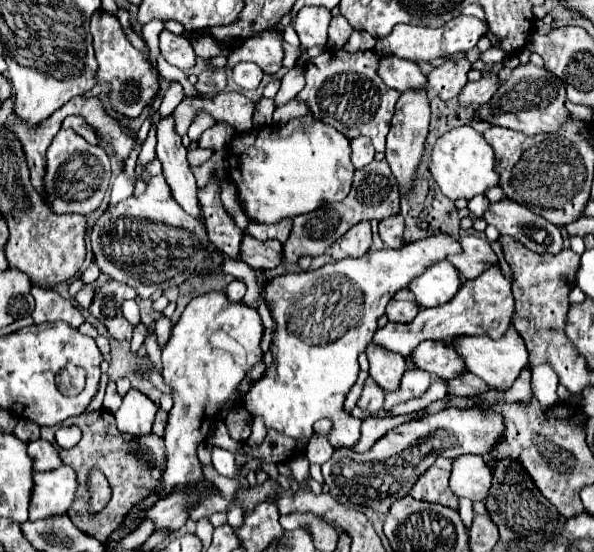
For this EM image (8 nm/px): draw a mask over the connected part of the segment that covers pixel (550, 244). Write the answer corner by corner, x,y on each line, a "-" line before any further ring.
510,199
492,203
484,217
488,225
494,225
500,231
500,235
510,235
536,253
560,253
564,249
556,225
530,213
530,209
522,209
522,205

